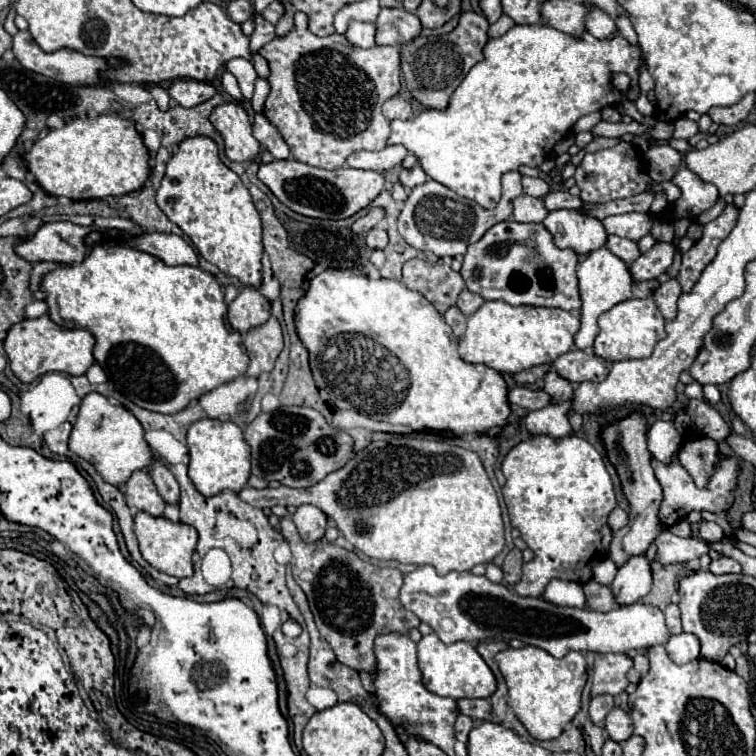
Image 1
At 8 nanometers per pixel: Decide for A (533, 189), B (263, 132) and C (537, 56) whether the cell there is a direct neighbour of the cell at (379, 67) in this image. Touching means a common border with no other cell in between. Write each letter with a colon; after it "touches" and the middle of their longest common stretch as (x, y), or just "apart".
A: apart
B: touches (279, 132)
C: touches (390, 133)

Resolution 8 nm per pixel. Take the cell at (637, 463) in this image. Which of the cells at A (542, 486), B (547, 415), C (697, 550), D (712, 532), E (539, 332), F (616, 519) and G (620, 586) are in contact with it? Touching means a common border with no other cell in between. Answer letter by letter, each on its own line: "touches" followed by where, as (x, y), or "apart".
A: touches (609, 544)
B: apart
C: touches (658, 534)
D: apart
E: apart
F: touches (624, 526)
G: touches (630, 558)

